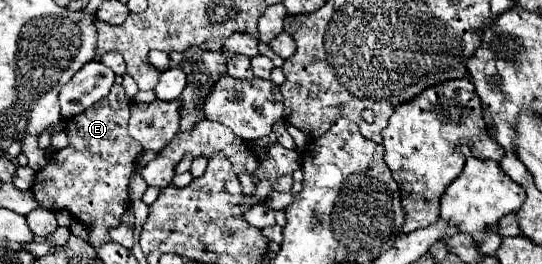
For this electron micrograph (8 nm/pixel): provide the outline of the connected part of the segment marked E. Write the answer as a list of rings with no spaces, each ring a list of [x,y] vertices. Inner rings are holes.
[[[115,84],[107,98],[67,120],[69,146],[55,152],[49,162],[37,172],[31,188],[33,196],[47,210],[69,210],[77,220],[89,228],[91,246],[99,248],[109,242],[107,230],[119,226],[121,214],[127,210],[129,176],[135,170],[135,162],[143,152],[141,144],[127,132],[131,98],[121,84]]]

